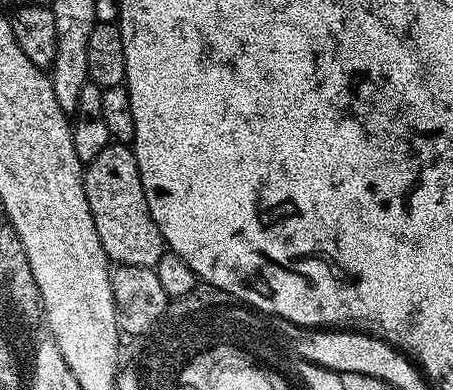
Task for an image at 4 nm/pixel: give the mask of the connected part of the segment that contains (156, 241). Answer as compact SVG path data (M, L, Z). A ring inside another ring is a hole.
M110 141L103 153L99 153L99 157L84 168L84 173L87 205L91 205L91 217L105 254L117 265L156 268L167 244L149 212L132 146Z

